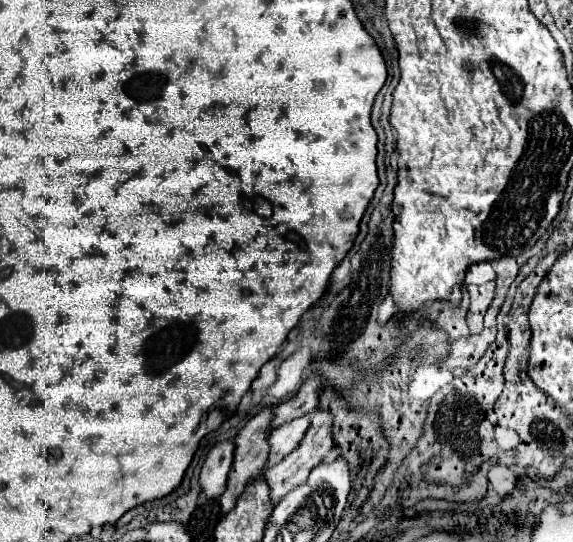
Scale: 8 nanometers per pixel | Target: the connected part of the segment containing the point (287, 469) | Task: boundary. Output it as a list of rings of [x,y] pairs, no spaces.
[[[314,412],[310,428],[304,434],[304,440],[298,444],[298,448],[294,448],[282,462],[278,462],[276,466],[264,470],[264,478],[270,486],[270,502],[276,504],[280,502],[280,498],[284,498],[284,494],[292,492],[296,486],[304,484],[304,480],[308,480],[308,474],[324,460],[324,456],[334,448],[332,442],[332,414],[330,412]]]

